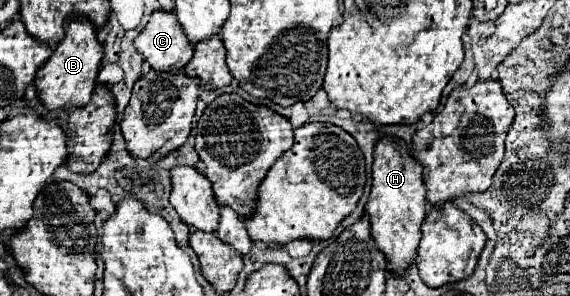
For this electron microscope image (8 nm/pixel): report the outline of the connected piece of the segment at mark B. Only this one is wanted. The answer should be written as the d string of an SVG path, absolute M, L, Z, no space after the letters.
M77 19L67 25L65 39L57 45L51 59L37 71L35 87L41 103L47 111L63 109L63 107L85 107L91 101L91 93L95 89L99 63L103 59L103 45L97 39L97 31L87 19Z

